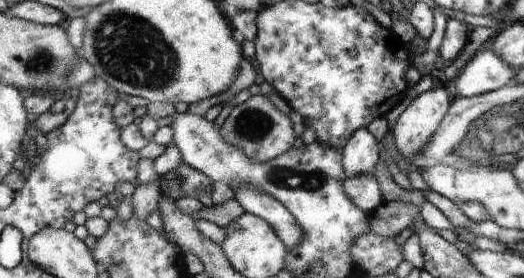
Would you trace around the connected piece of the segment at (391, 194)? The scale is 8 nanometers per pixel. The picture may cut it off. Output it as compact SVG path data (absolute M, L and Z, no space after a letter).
M380 160L372 174L376 178L380 192L387 201L403 201L405 203L412 203L417 207L422 207L422 203L426 201L422 191L416 189L404 189L394 182L392 175L385 162Z

